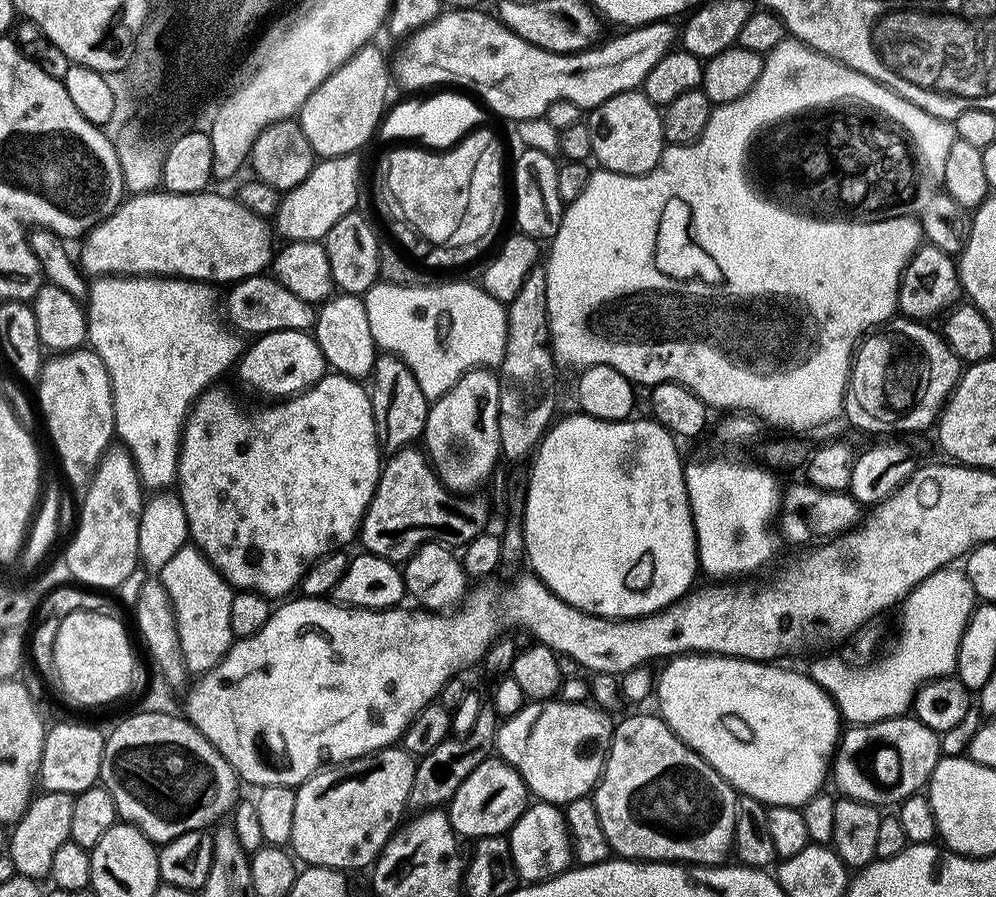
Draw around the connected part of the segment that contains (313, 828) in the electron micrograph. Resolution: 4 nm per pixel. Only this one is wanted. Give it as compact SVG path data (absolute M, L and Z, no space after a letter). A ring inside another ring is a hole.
M393 746L383 748L380 752L371 752L368 756L360 756L356 760L345 760L342 764L325 766L319 772L313 774L310 779L305 780L303 784L296 788L296 801L294 802L294 830L292 831L290 848L294 853L295 859L314 868L339 868L341 870L349 870L348 868L366 867L365 869L367 869L369 866L375 865L376 857L388 845L392 834L397 831L398 825L400 824L398 823L400 815L406 812L408 808L408 795L410 794L411 783L414 782L416 765L417 761L409 752L405 752L403 747Z

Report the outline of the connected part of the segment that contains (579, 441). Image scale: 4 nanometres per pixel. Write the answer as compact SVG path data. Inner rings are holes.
M585 414L577 415L568 416L565 420L563 418L557 419L552 427L545 432L543 440L540 441L534 453L534 459L531 461L531 464L533 463L532 476L529 475L527 477L527 496L525 498L524 510L524 536L527 563L529 565L532 563L531 571L539 575L540 579L548 585L551 592L563 593L565 591L564 580L569 580L578 591L584 592L587 588L595 586L596 575L600 572L600 564L604 564L608 560L608 556L604 552L600 552L596 556L595 550L588 548L588 544L594 543L596 536L600 536L600 540L604 544L610 543L612 536L620 536L620 568L624 571L620 576L621 604L613 606L611 615L616 618L649 616L652 612L662 610L667 604L672 604L675 600L680 599L680 597L688 595L690 589L693 587L692 579L698 576L696 535L694 534L692 511L688 505L688 491L686 490L686 482L684 481L685 461L683 459L680 460L680 452L676 449L676 444L678 444L677 437L673 436L671 432L667 432L654 418L647 418L648 420L634 420L635 418L599 420L597 417L587 416ZM552 539L564 540L564 548L568 551L569 558L572 559L572 568L564 568L561 572L556 568L544 568L544 559L548 556L548 540Z

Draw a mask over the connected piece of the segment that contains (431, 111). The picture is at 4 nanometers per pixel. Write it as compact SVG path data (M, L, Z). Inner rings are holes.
M440 90L432 94L437 94L436 96L424 100L416 100L420 98L408 98L412 100L400 102L396 106L394 104L385 113L385 117L381 121L381 125L378 129L379 139L396 140L392 142L417 142L430 150L447 150L451 148L453 144L459 143L468 132L475 129L478 125L481 125L478 124L482 120L481 105L473 97L470 97L471 99L466 97L469 95L460 94L464 96L453 96L450 92L453 91Z

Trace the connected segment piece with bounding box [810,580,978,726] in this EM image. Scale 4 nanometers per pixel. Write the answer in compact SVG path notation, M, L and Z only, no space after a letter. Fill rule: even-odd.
M932 580L922 581L903 601L904 617L900 620L900 641L885 660L878 661L873 668L851 668L844 660L818 662L813 670L810 670L813 682L831 696L836 707L840 709L841 717L849 725L876 724L880 720L903 716L913 707L916 693L924 684L940 677L951 677L955 673L958 646L962 640L966 622L978 603L978 597L967 582L960 582L957 588L952 584L942 585L940 596L936 593L934 585Z

